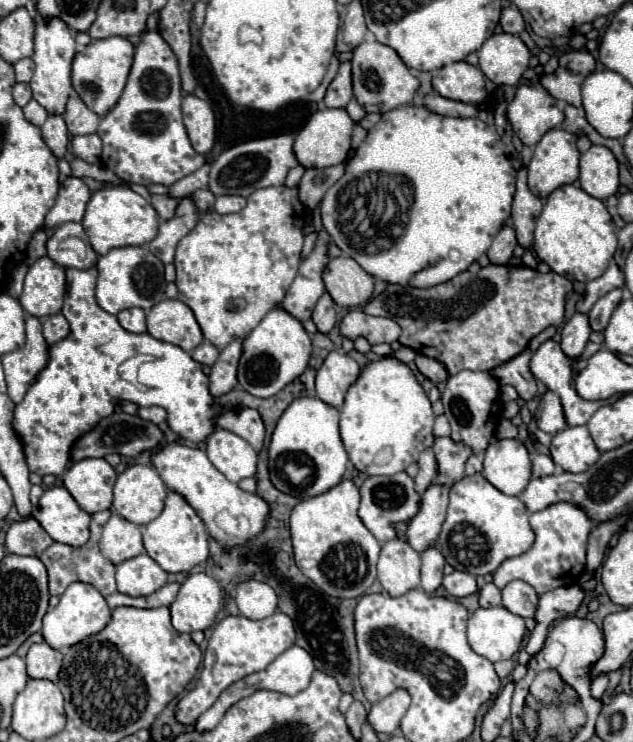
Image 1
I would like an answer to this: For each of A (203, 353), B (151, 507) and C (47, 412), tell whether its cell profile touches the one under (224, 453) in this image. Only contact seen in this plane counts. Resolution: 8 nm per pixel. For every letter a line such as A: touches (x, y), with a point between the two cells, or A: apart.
A: apart
B: apart
C: touches (210, 433)

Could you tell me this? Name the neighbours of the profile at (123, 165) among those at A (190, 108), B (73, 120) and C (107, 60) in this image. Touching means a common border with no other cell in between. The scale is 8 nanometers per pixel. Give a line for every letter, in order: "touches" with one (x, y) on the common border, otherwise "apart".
A: touches (186, 130)
B: touches (98, 125)
C: touches (120, 95)

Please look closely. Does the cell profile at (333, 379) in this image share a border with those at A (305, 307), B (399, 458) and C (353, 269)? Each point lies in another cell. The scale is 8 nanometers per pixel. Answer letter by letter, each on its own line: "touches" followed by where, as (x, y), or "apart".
A: apart
B: touches (349, 387)
C: apart

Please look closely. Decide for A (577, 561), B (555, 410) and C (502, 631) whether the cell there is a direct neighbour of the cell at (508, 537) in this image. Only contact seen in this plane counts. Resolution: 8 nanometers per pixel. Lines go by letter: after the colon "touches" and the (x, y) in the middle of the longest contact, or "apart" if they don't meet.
A: touches (522, 553)
B: apart
C: apart

